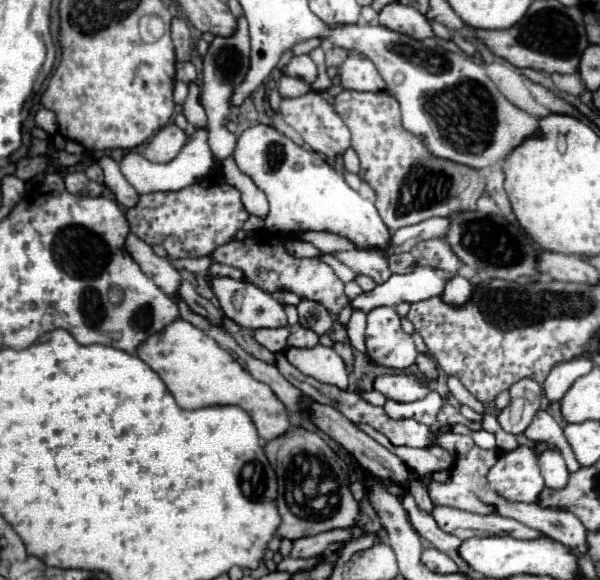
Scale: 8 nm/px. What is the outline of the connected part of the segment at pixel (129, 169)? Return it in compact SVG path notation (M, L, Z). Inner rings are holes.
M194 130L190 140L186 142L186 146L180 150L180 154L168 162L168 164L154 164L150 160L146 160L142 154L138 152L128 152L122 162L120 162L120 170L124 174L124 178L136 188L138 194L150 194L150 192L170 192L170 190L182 190L184 186L196 182L198 178L206 176L212 166L216 164L214 154L208 146L208 132L206 130Z

